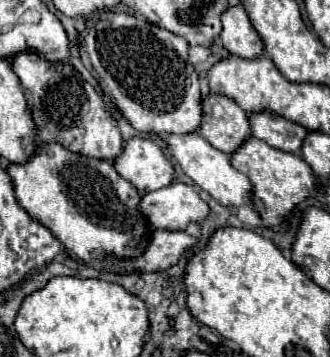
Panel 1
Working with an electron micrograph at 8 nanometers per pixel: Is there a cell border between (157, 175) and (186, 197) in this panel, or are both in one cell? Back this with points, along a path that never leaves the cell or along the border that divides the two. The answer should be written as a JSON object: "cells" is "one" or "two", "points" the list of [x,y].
{"cells":"two","points":[[141,194],[167,187],[170,183],[177,180]]}

